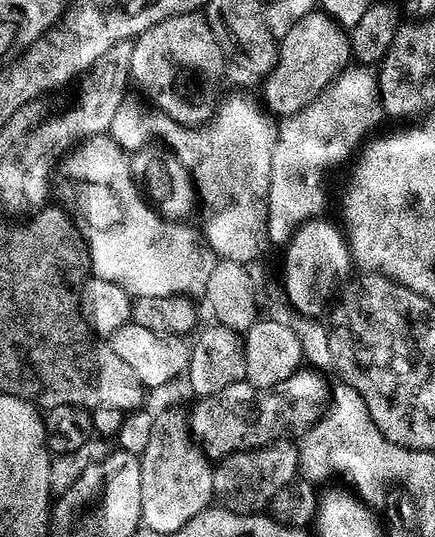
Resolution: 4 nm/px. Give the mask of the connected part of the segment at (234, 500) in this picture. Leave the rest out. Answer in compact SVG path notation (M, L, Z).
M281 442L269 444L267 448L251 448L248 452L235 452L226 459L219 461L213 467L213 490L215 503L228 513L236 513L239 516L259 513L267 509L270 498L278 494L278 490L289 487L292 479L297 479L297 449L291 443Z

